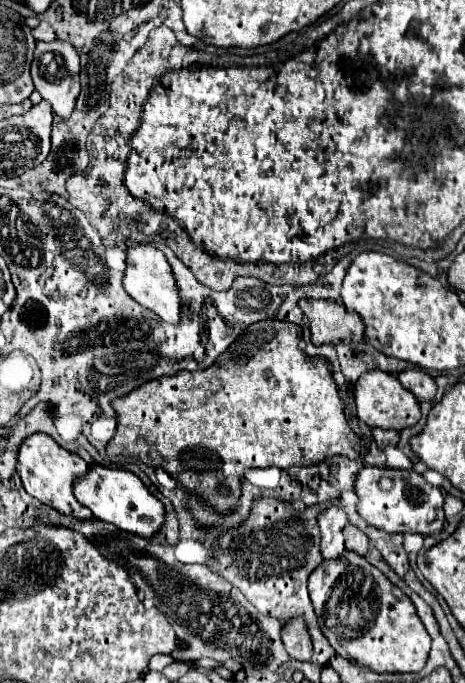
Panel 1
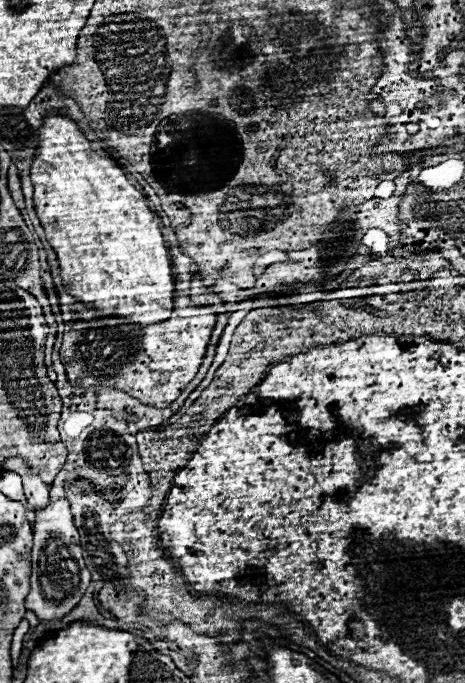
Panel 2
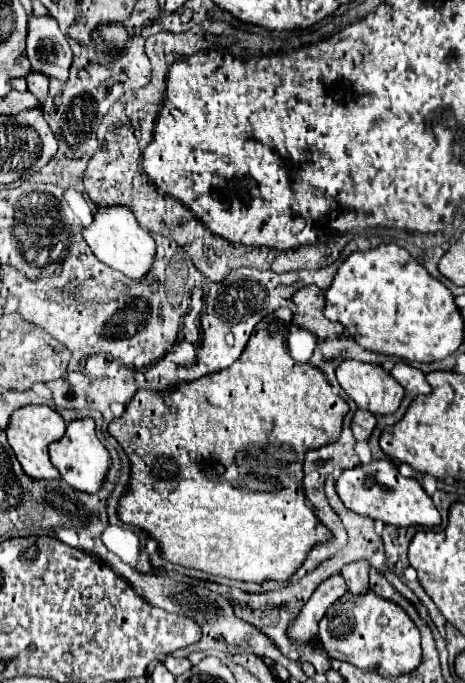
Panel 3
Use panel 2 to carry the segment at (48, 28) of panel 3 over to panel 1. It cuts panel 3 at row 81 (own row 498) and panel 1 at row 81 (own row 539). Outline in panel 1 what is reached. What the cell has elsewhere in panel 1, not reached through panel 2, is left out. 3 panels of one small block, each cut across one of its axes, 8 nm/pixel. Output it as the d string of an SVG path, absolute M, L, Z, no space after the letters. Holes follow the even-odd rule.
M52 40L52 42L36 42L34 60L32 60L32 80L36 90L42 94L44 100L48 100L54 108L54 114L68 118L68 114L74 110L74 102L80 92L80 58L72 44L64 40Z

